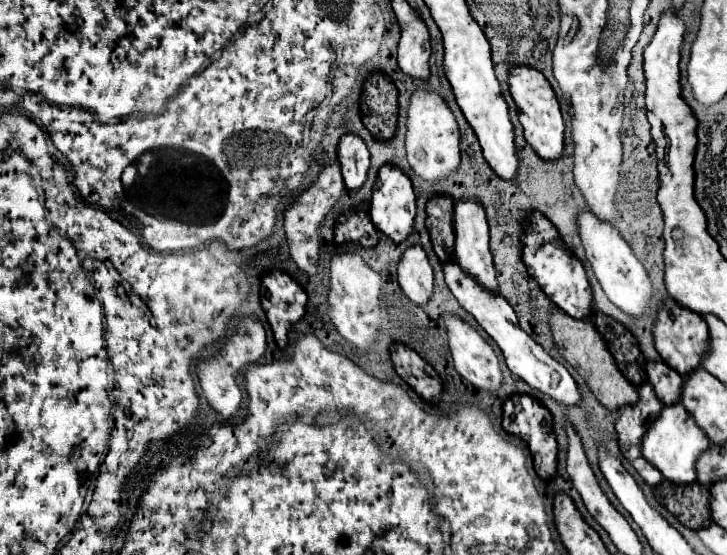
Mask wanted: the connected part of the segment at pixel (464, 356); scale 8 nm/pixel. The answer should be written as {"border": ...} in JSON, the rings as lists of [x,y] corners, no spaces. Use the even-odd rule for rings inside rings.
{"border":[[[446,317],[446,329],[456,371],[478,389],[498,391],[502,387],[502,371],[494,349],[474,327],[458,317]]]}

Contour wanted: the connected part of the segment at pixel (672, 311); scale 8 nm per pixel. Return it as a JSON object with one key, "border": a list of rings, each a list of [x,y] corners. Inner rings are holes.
{"border":[[[666,299],[664,307],[660,307],[658,321],[654,325],[654,335],[656,335],[656,351],[660,353],[662,361],[680,375],[688,375],[694,369],[698,369],[704,355],[708,355],[710,349],[710,335],[706,321],[700,315],[694,315],[692,311],[676,305],[676,301],[672,299]]]}

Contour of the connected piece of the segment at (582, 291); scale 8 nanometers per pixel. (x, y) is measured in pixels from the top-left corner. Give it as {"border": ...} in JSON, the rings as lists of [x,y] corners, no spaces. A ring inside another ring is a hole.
{"border":[[[536,211],[530,217],[530,225],[526,231],[528,235],[524,235],[522,259],[528,267],[528,273],[536,279],[542,291],[556,303],[556,307],[560,307],[574,319],[586,319],[594,303],[592,303],[592,287],[588,283],[584,265],[572,255],[572,251],[568,251],[568,247],[564,247],[564,241],[560,239],[556,227],[552,227],[552,223],[542,213]]]}

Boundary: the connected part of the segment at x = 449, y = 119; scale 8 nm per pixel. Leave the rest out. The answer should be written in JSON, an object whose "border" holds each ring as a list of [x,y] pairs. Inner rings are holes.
{"border":[[[416,91],[410,99],[408,109],[408,133],[406,133],[406,153],[412,171],[428,181],[436,183],[454,175],[460,167],[460,133],[452,111],[436,93]]]}

